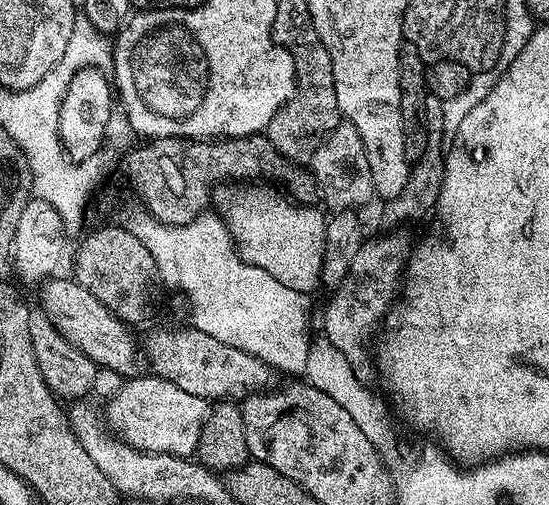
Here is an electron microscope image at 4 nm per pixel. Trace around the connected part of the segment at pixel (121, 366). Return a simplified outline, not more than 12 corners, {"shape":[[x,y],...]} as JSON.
{"shape":[[75,280],[40,292],[56,329],[101,369],[136,364],[127,323]]}

